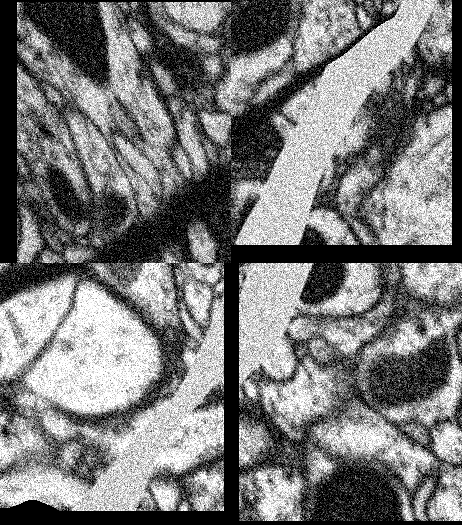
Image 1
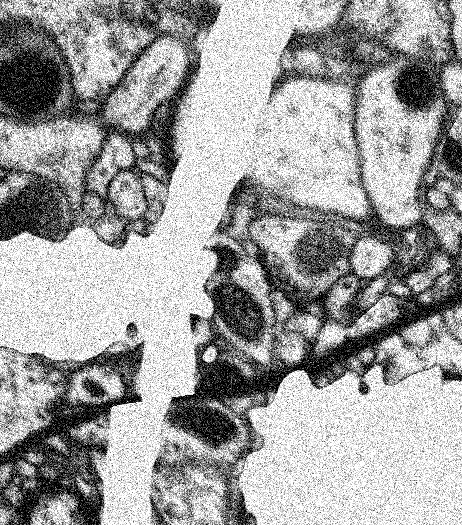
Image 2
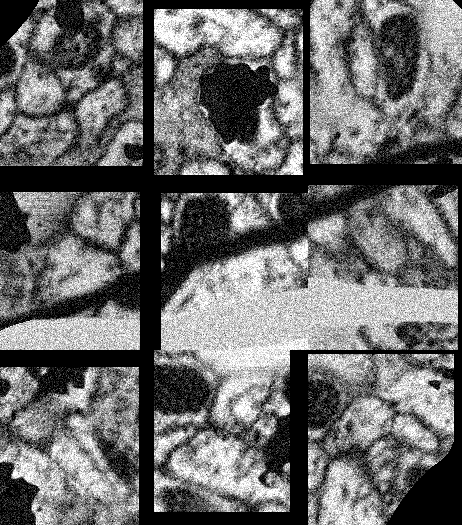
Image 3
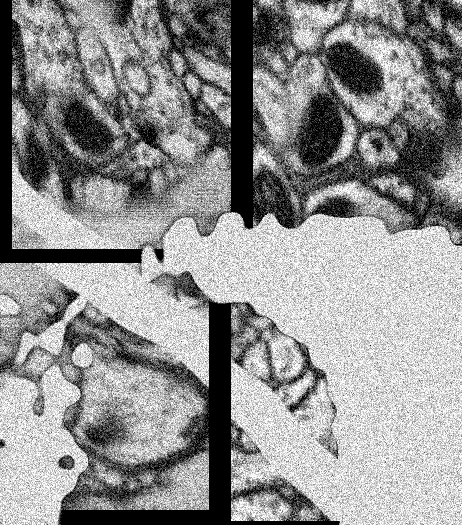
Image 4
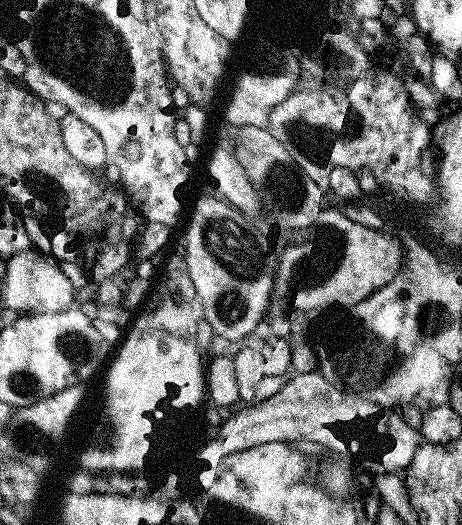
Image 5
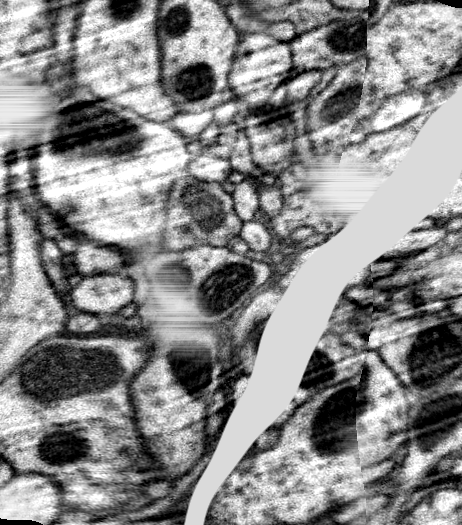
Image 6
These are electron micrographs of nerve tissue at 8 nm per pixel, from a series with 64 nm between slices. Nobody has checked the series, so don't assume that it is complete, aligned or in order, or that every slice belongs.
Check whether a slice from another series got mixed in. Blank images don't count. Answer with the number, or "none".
3

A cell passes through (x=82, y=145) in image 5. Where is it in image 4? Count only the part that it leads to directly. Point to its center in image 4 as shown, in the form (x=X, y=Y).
(x=95, y=62)

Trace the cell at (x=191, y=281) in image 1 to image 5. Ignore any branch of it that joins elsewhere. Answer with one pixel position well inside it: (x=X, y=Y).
(x=221, y=380)

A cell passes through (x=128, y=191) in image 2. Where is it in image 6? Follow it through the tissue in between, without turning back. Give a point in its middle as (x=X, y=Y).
(x=99, y=295)

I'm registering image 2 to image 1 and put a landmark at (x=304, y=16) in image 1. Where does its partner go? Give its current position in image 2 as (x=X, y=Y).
(x=232, y=517)

